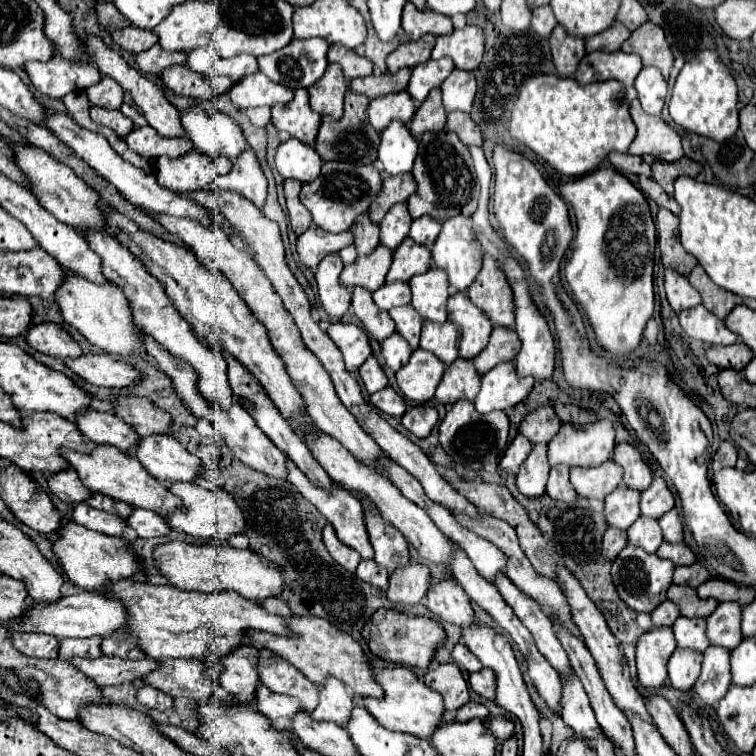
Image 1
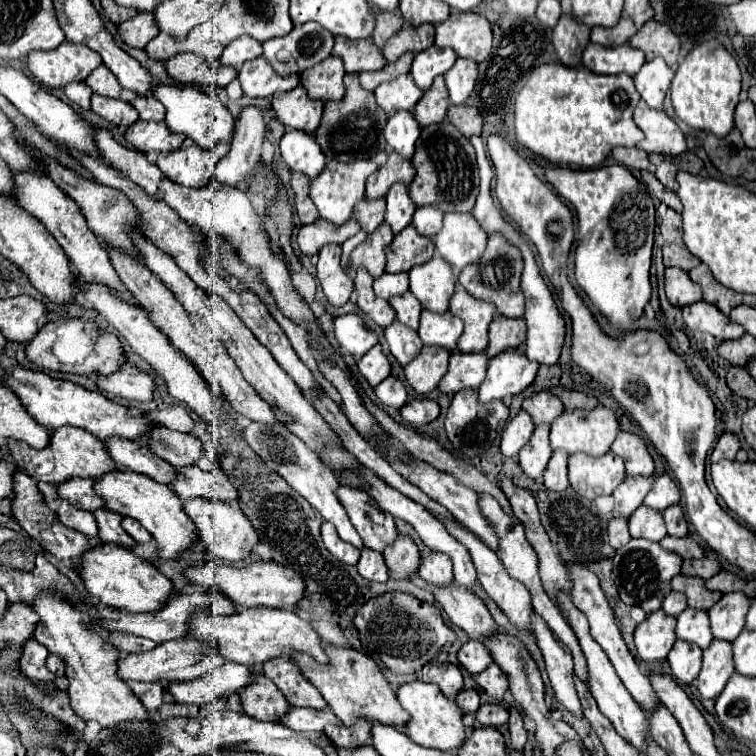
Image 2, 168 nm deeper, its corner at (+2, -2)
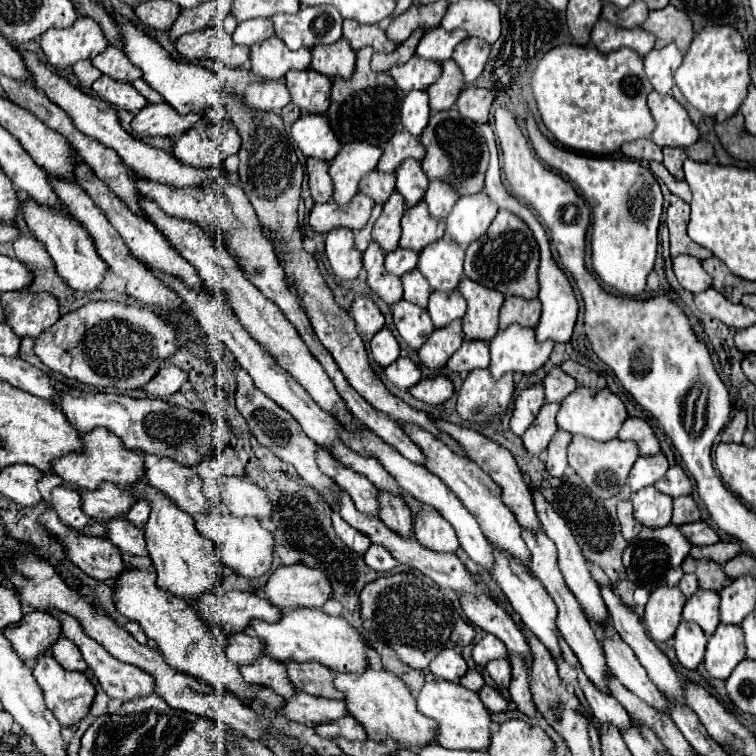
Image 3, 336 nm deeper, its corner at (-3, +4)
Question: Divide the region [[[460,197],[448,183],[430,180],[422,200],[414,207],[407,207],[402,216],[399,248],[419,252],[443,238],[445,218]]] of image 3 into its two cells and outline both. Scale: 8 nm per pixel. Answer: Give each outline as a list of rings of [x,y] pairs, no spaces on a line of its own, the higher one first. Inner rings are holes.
[[[433,179],[430,180],[423,198],[425,204],[428,204],[429,214],[432,215],[432,218],[445,220],[460,197],[460,194],[457,194],[457,191],[453,190],[448,183]]]
[[[424,198],[414,207],[407,207],[401,220],[399,248],[423,251],[424,247],[443,238],[445,220],[432,218]]]

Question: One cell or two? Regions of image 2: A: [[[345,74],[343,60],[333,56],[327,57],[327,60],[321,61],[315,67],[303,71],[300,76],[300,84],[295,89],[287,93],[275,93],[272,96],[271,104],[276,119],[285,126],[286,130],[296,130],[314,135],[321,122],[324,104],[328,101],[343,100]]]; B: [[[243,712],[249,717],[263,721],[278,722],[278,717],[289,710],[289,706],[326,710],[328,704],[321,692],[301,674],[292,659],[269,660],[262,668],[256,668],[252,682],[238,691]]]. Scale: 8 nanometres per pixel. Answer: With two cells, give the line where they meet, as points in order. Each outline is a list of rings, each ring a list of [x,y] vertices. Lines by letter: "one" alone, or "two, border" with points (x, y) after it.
A: two, border (299, 84), (312, 99), (319, 100), (323, 104)
B: two, border (262, 668), (262, 672), (290, 705)

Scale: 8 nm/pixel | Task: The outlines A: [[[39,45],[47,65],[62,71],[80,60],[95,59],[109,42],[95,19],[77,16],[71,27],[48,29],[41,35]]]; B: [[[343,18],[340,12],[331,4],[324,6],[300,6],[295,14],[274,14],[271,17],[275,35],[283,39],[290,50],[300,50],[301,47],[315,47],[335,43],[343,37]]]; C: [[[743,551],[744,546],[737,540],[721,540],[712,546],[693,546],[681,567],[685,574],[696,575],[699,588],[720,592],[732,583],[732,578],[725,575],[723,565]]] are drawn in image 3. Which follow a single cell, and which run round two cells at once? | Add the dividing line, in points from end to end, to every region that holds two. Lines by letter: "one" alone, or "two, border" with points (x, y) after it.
A: one
B: one
C: two, border (688, 554), (695, 558), (711, 558), (722, 566)

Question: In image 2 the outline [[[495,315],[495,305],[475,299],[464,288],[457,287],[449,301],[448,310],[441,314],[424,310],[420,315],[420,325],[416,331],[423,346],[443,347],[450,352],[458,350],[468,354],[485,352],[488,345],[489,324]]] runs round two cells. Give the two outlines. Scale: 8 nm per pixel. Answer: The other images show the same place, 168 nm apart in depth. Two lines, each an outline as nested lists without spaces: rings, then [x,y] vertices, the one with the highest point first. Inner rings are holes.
[[[457,287],[449,301],[448,311],[462,319],[464,323],[456,350],[468,354],[485,352],[488,345],[489,324],[496,315],[495,305],[475,299],[464,288]]]
[[[424,310],[420,315],[420,325],[416,331],[423,346],[443,347],[453,352],[463,329],[462,319],[455,317],[448,310],[441,314]]]

